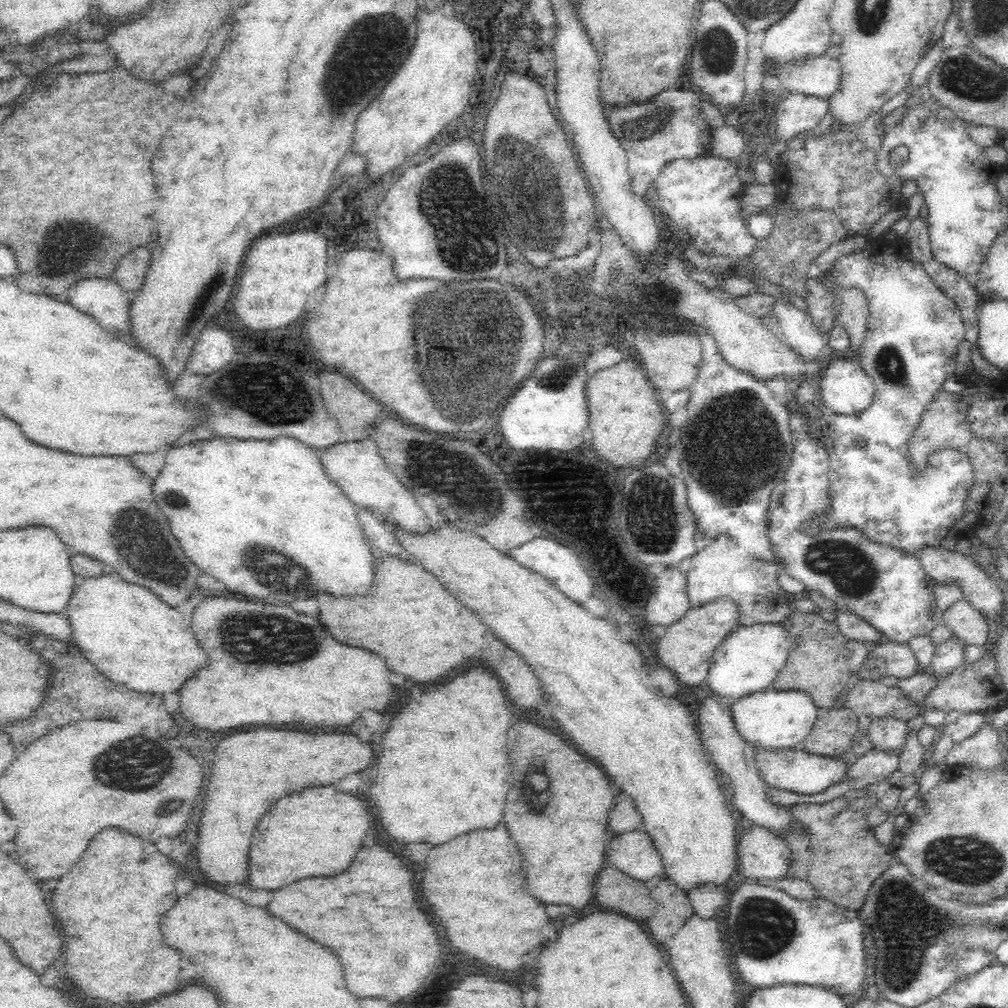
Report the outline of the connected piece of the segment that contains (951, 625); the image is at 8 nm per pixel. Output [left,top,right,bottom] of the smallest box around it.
[943,599,990,648]

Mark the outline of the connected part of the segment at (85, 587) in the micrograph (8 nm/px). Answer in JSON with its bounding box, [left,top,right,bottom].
[64,570,206,690]

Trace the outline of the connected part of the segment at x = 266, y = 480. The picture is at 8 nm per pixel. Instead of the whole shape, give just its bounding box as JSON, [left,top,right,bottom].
[150,435,373,602]

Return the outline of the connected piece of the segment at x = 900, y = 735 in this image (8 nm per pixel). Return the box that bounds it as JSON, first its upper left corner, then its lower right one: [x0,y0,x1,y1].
[868,717,911,758]

